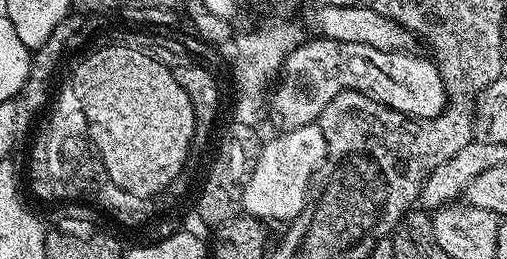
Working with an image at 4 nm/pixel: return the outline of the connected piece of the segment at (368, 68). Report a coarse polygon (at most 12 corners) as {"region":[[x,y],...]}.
{"region":[[330,37],[285,56],[278,130],[348,89],[411,117],[447,104],[437,62]]}

